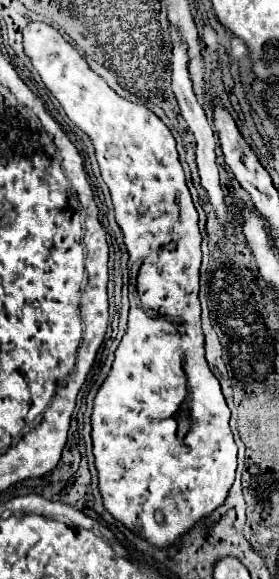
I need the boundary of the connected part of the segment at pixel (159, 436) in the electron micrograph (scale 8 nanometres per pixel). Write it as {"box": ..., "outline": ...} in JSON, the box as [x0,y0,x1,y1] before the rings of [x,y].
{"box":[24,23,238,547],"outline":[[[28,23],[26,25],[24,49],[26,49],[28,57],[32,59],[32,65],[40,73],[44,85],[52,91],[52,95],[64,107],[66,115],[92,139],[92,145],[96,149],[96,159],[100,165],[100,175],[110,189],[114,211],[116,211],[116,223],[124,231],[124,243],[126,243],[128,253],[130,253],[128,271],[130,271],[130,301],[132,303],[130,303],[128,329],[126,329],[126,333],[124,333],[124,337],[116,349],[116,359],[114,359],[112,371],[96,393],[94,411],[92,411],[92,441],[94,441],[94,457],[96,457],[96,469],[98,469],[98,477],[100,477],[100,493],[104,497],[104,507],[120,523],[124,523],[130,531],[144,537],[148,543],[152,543],[156,547],[168,547],[168,545],[176,543],[176,539],[180,539],[182,533],[192,529],[198,519],[210,515],[216,507],[220,507],[226,501],[228,491],[234,483],[236,465],[238,465],[236,463],[236,443],[232,439],[232,431],[228,425],[230,409],[224,401],[218,379],[212,375],[212,371],[204,359],[204,335],[200,329],[200,301],[198,301],[198,269],[200,269],[200,259],[202,259],[202,251],[200,251],[202,237],[200,237],[200,229],[198,229],[198,213],[194,209],[190,191],[188,191],[186,181],[184,181],[184,171],[182,171],[182,165],[178,161],[176,139],[172,137],[170,129],[150,109],[146,109],[142,105],[134,105],[134,103],[122,99],[116,91],[112,91],[108,87],[108,83],[88,67],[84,57],[54,27],[50,27],[46,23]]]}

